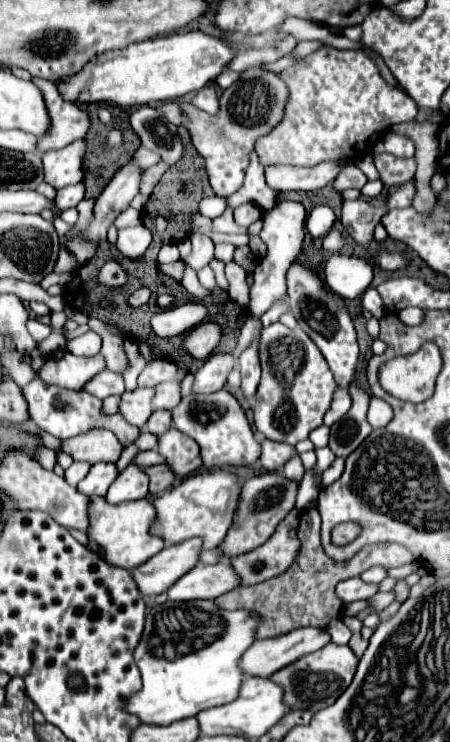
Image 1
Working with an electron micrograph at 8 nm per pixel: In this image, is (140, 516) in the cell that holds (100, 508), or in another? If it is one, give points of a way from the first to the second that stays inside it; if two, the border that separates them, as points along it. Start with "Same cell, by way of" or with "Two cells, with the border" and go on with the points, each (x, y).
Same cell, by way of (120, 521)

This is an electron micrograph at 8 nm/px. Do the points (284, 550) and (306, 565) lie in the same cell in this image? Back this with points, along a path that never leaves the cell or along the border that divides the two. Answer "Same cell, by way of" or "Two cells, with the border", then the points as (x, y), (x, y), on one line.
Two cells, with the border (242, 586), (254, 586), (262, 583), (262, 581), (278, 577), (278, 575), (287, 571), (297, 561), (301, 549), (301, 541), (297, 534), (299, 512)

